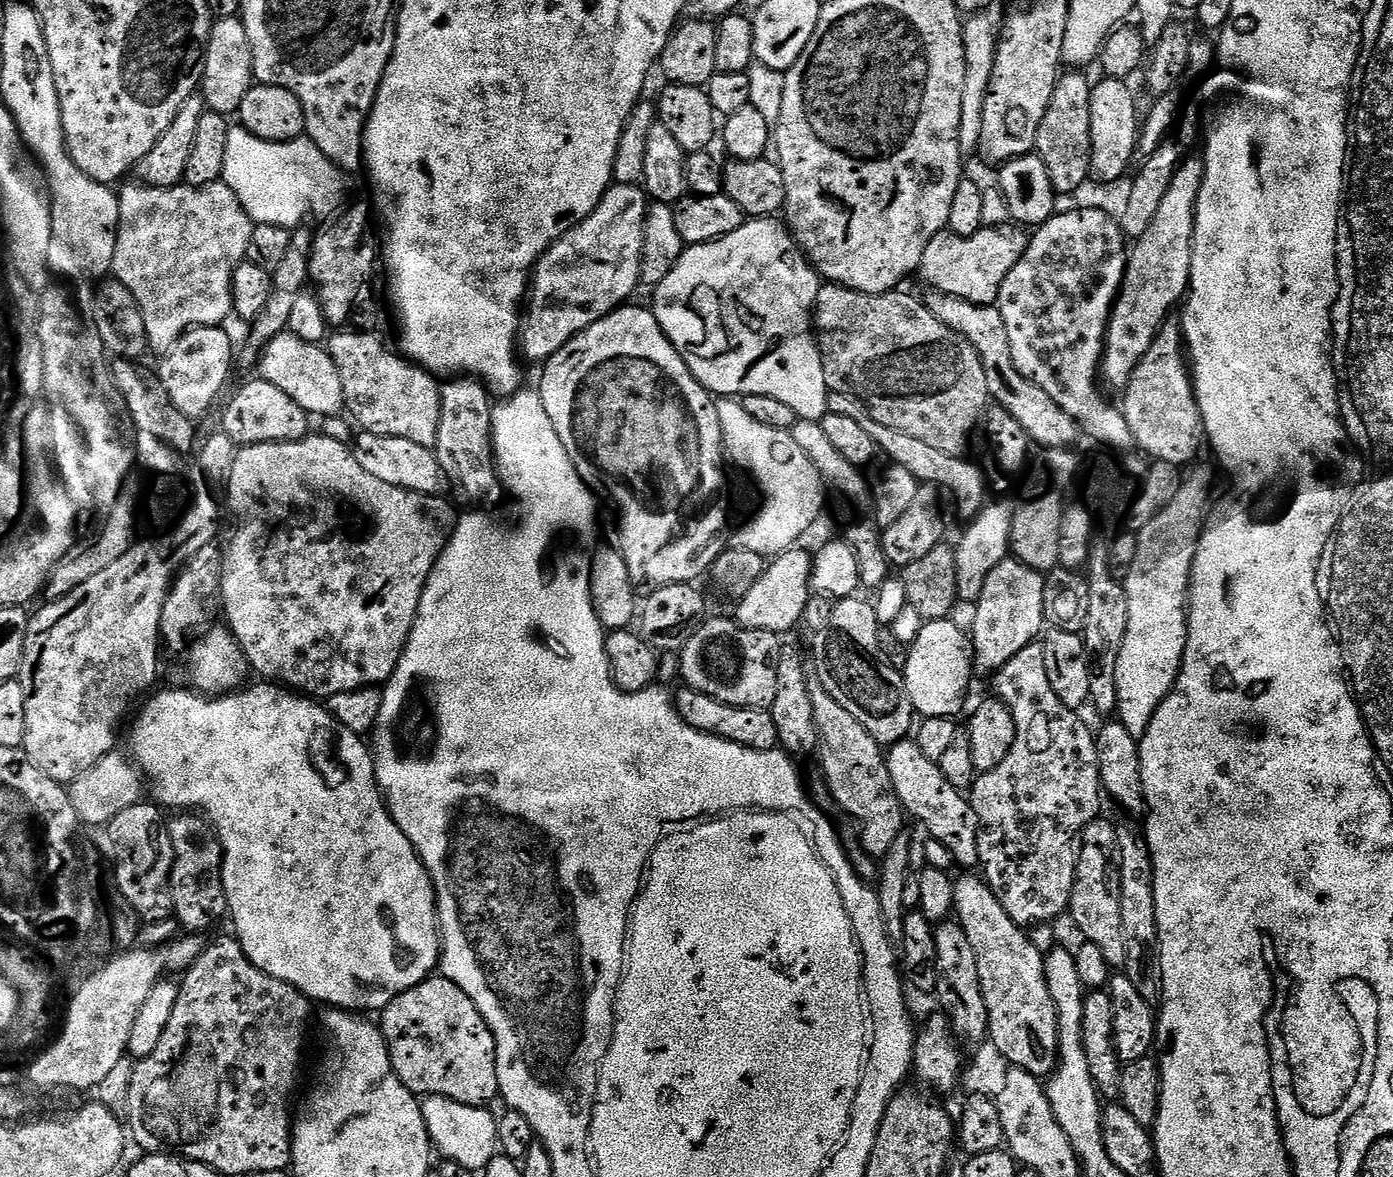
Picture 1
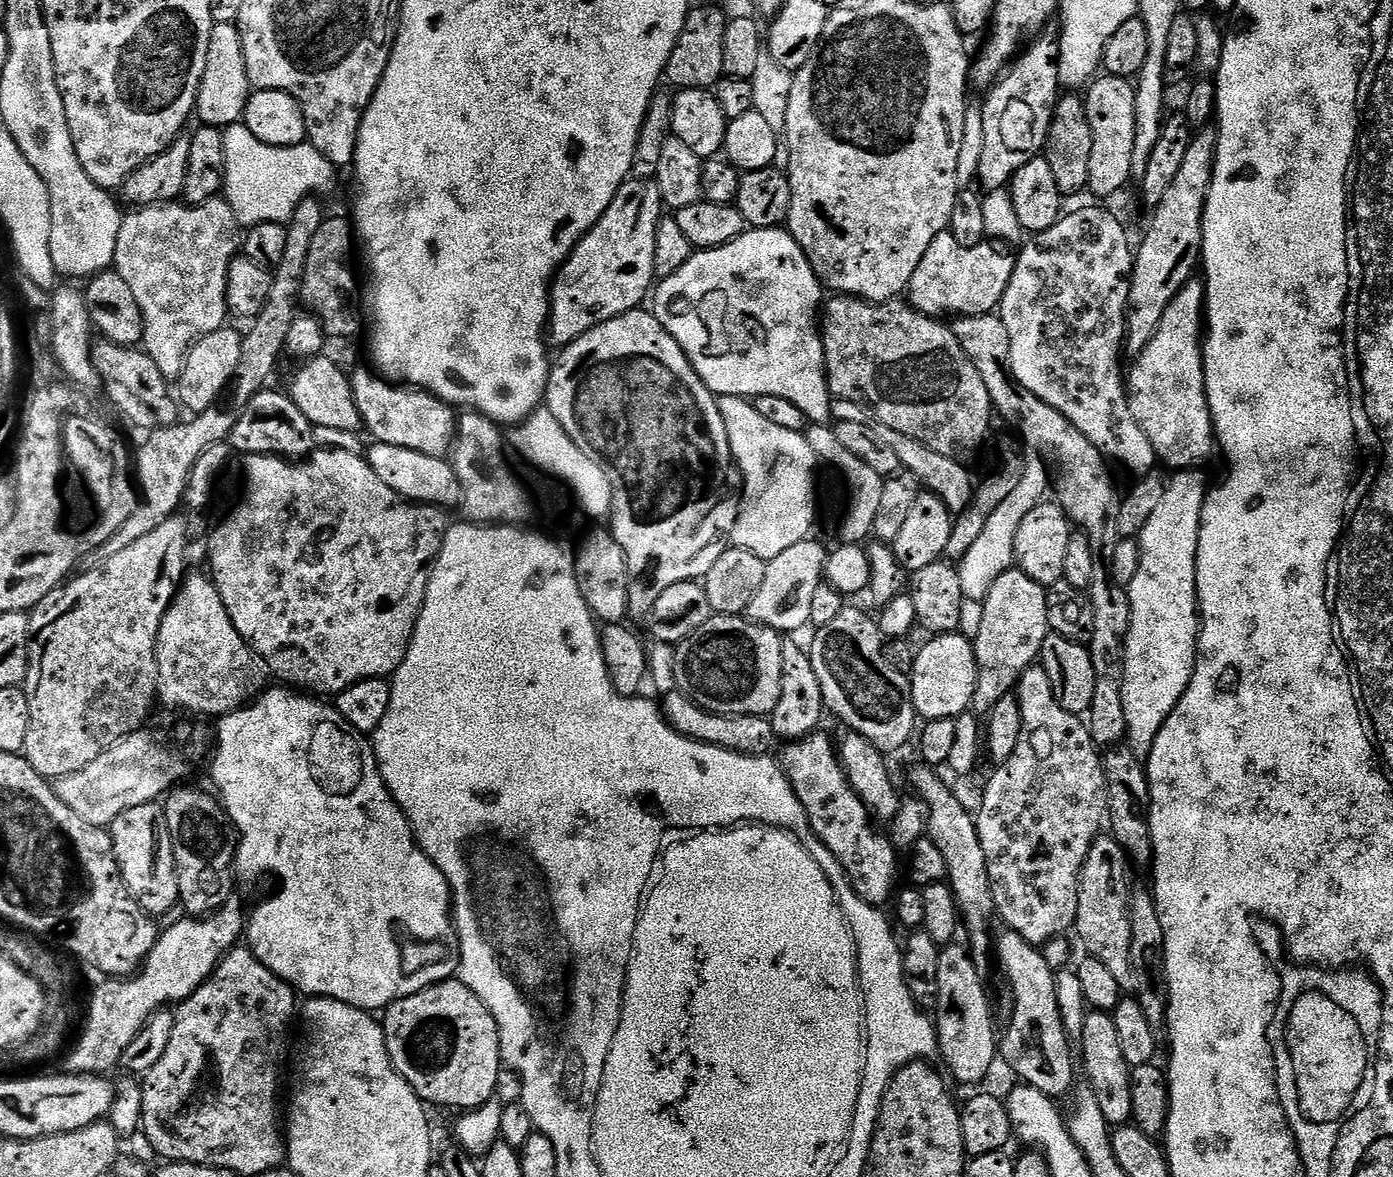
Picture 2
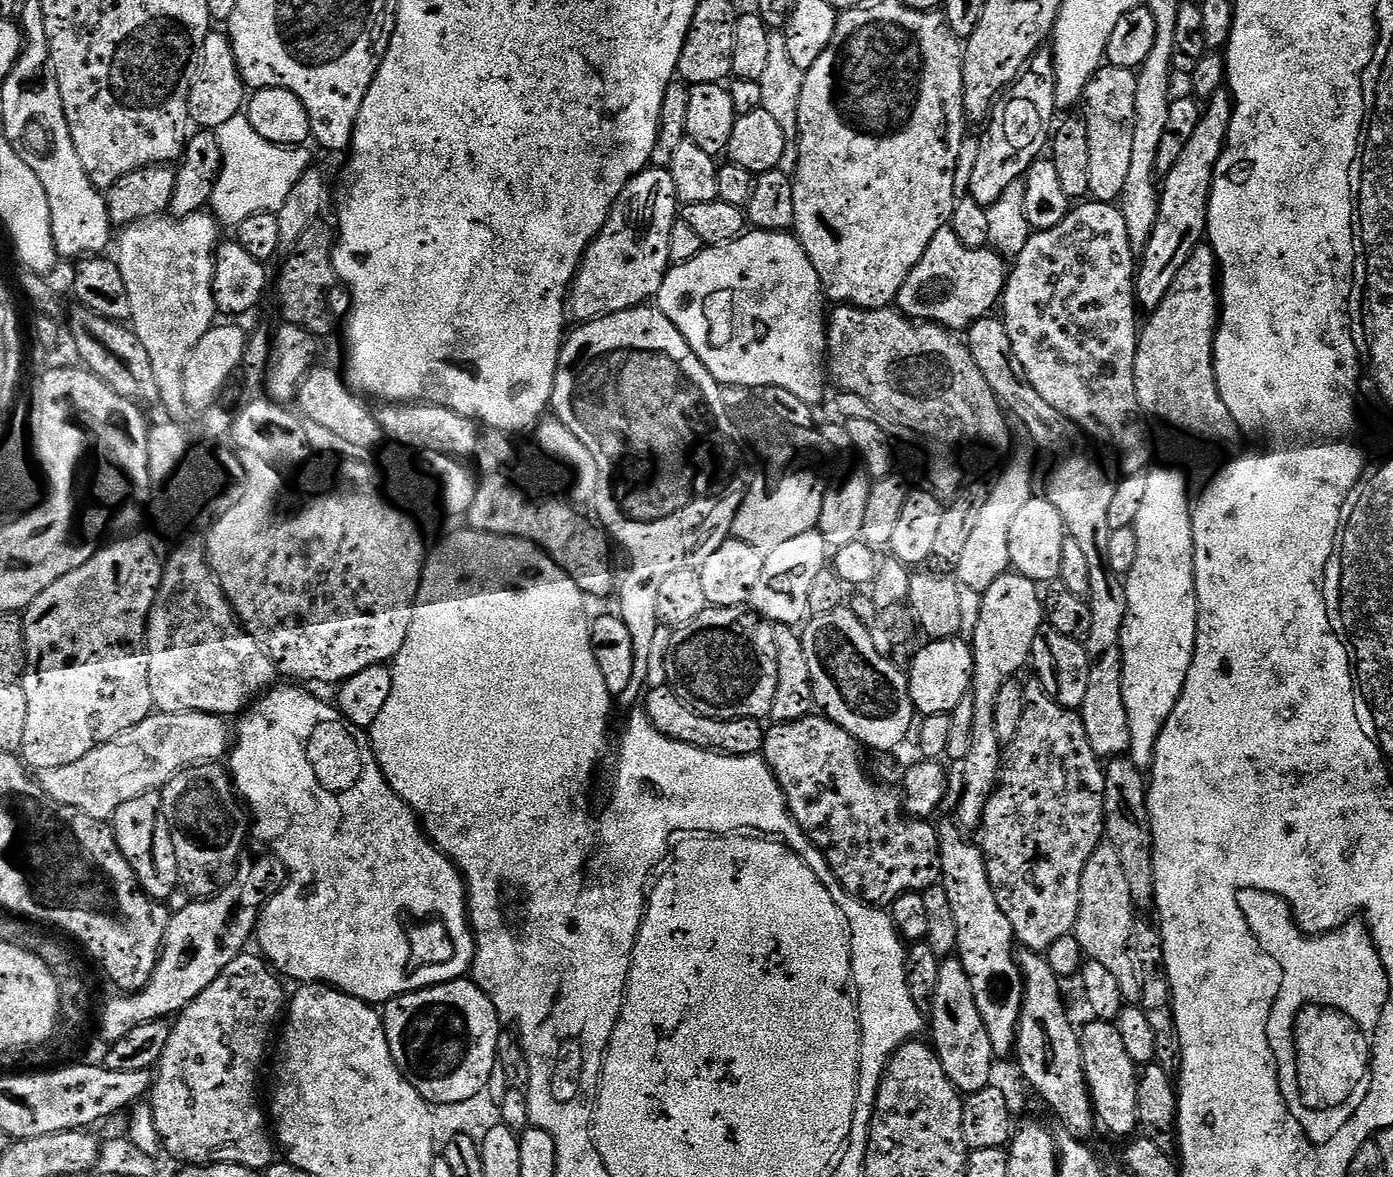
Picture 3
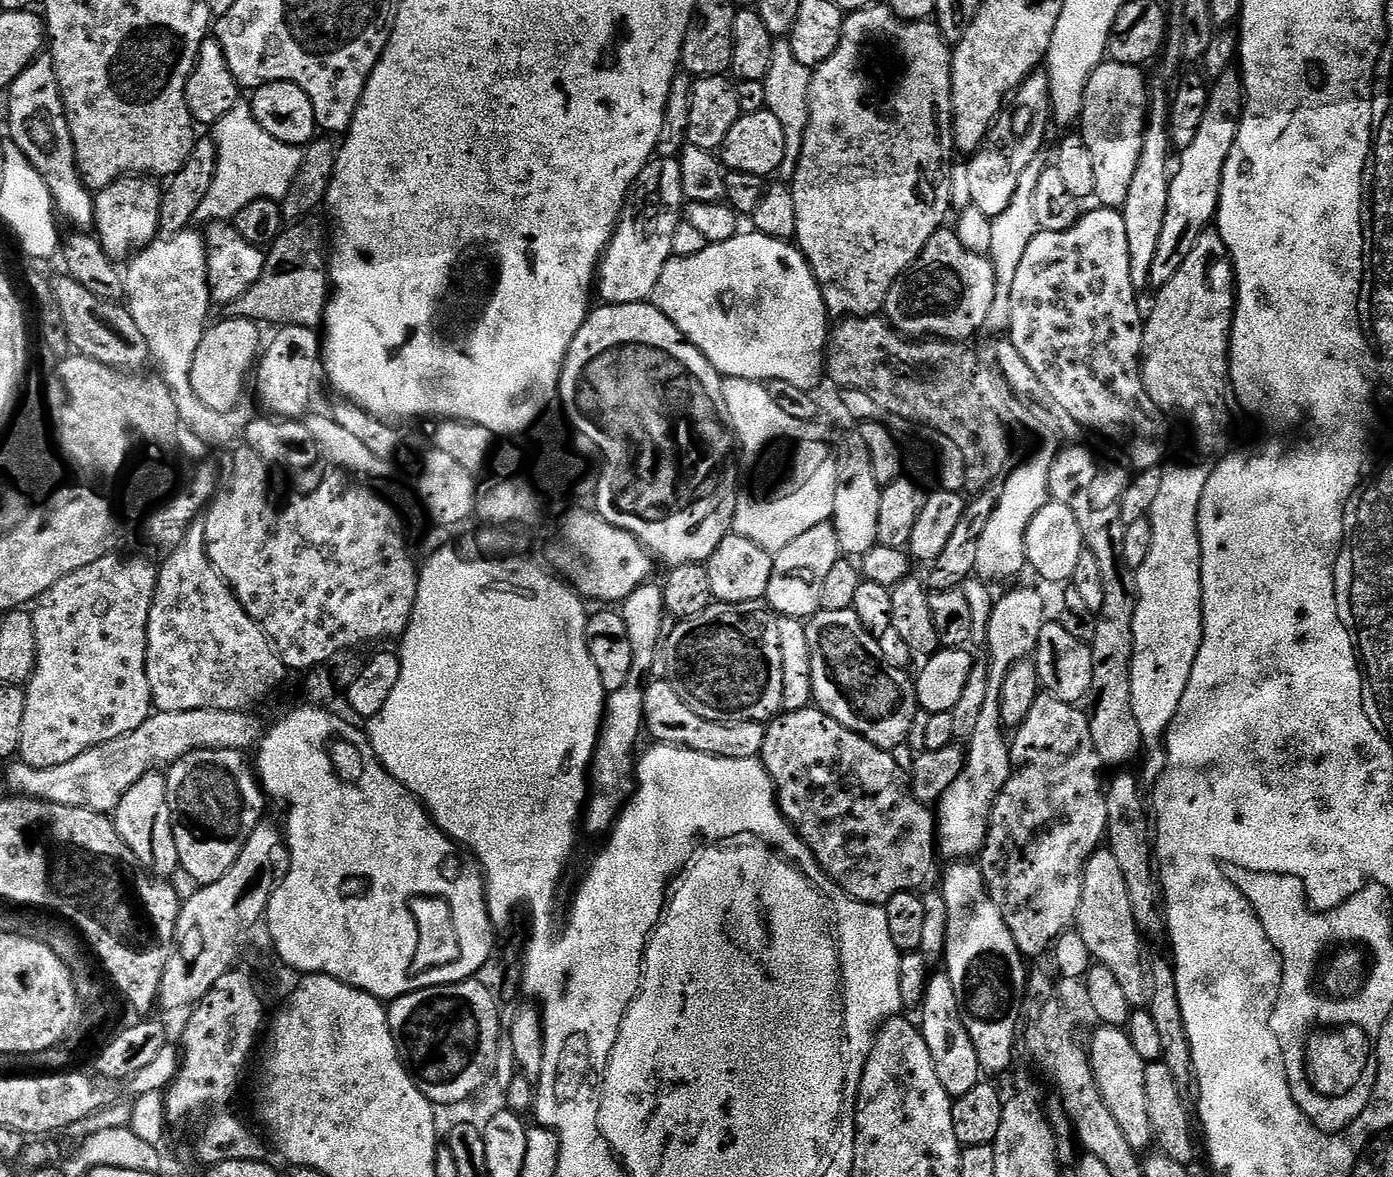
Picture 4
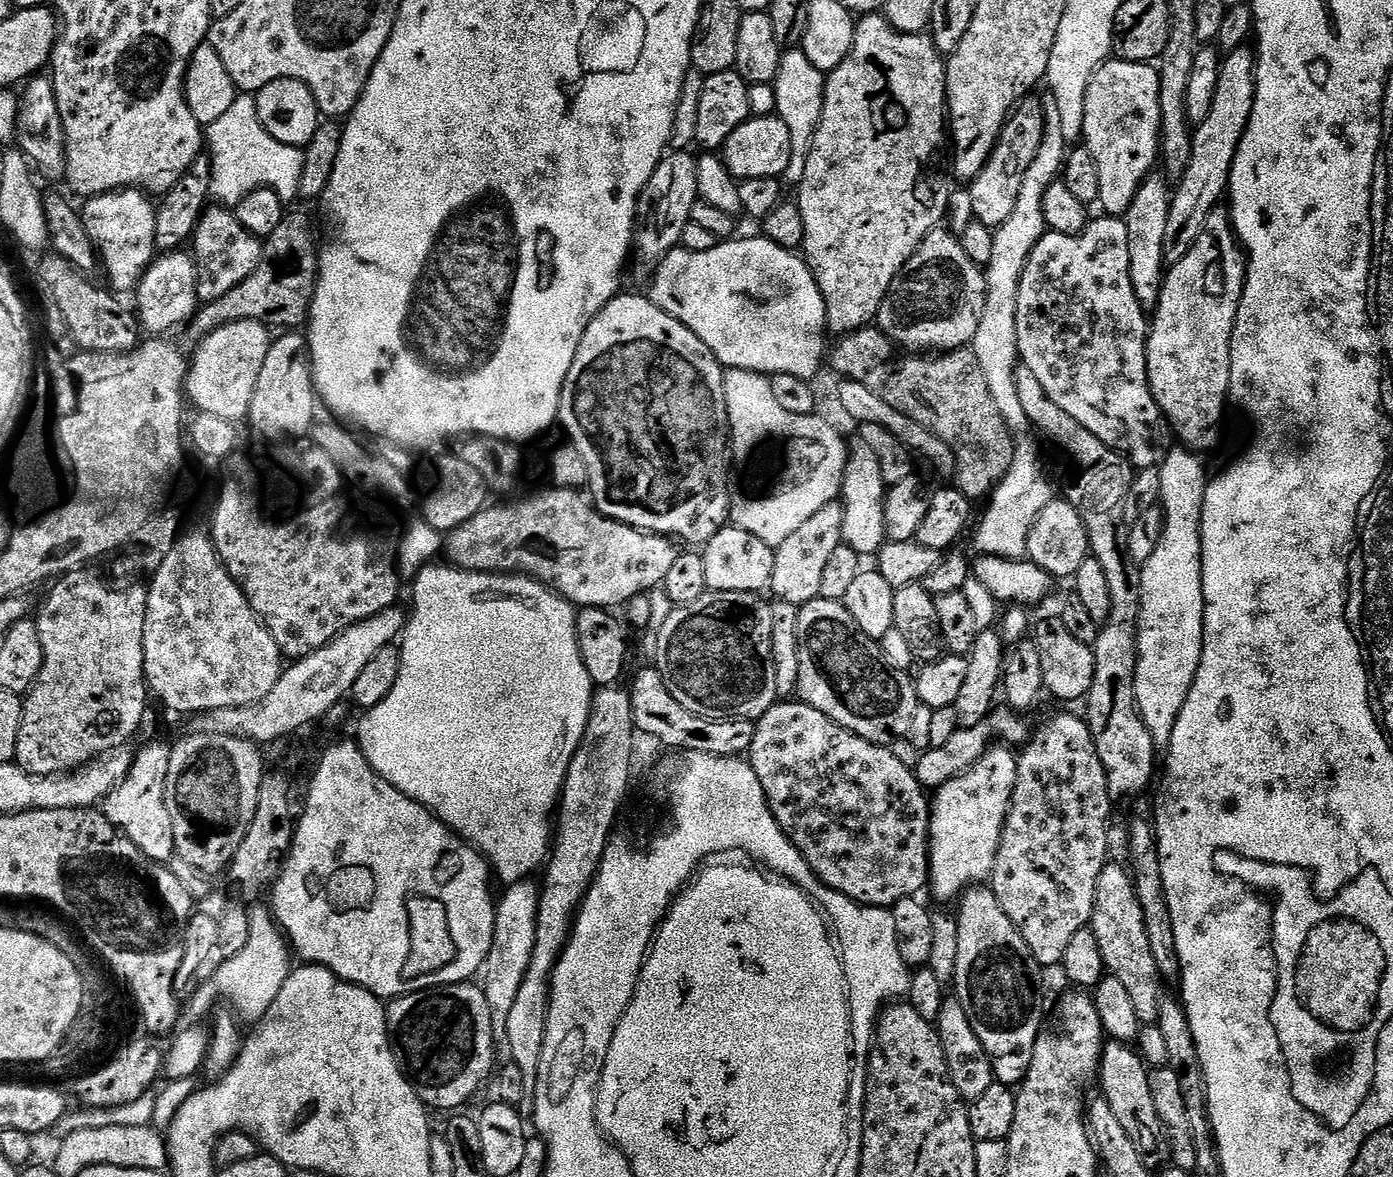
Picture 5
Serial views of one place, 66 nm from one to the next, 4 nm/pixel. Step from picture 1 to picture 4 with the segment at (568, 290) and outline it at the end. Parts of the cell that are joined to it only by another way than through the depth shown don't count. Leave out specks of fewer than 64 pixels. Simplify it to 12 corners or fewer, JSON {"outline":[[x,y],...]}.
{"outline":[[679,159],[649,160],[620,209],[594,288],[642,304],[673,259]]}

